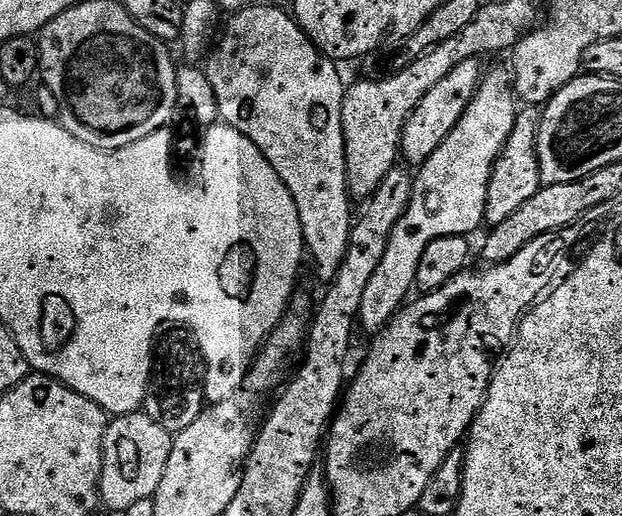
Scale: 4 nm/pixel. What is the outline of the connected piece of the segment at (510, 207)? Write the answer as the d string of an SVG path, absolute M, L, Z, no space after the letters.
M536 105L521 106L516 112L514 129L510 129L510 137L506 137L504 147L496 158L486 185L484 223L489 228L502 225L502 221L514 217L514 213L518 213L518 209L522 209L522 205L526 205L526 201L530 201L530 197L534 197L534 193L538 193L544 186L538 161L538 133L541 118L541 108Z

